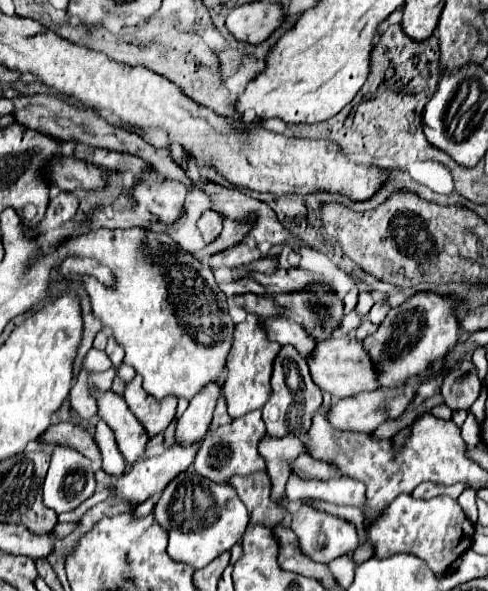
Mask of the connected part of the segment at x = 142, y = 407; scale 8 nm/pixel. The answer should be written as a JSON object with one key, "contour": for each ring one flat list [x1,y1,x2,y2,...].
{"contour":[[135,375,135,379,131,383,127,383,123,397,125,397,131,413,141,421,145,431,149,431,149,437,165,431,167,425,175,417,177,399,175,397,167,397,163,401,153,399,149,393,143,391,139,375]]}

